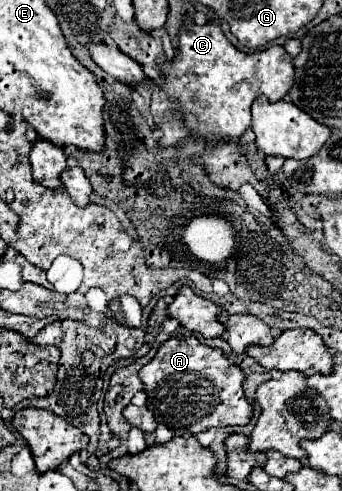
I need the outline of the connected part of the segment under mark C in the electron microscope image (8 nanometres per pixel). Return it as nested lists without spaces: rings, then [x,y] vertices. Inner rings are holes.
[[[213,21],[205,25],[183,25],[179,29],[179,47],[173,59],[159,57],[157,67],[163,73],[161,83],[153,83],[151,115],[161,129],[161,145],[173,147],[189,135],[203,137],[205,141],[225,141],[241,137],[251,125],[251,103],[259,95],[267,95],[269,101],[283,99],[293,81],[293,59],[281,45],[271,45],[265,51],[243,53],[239,51]],[[181,115],[193,115],[197,129],[183,125]]]

